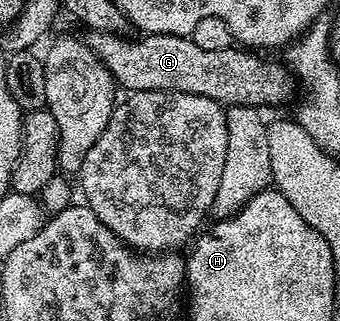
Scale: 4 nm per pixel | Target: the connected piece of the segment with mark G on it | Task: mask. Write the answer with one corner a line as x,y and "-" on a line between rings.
103,32
88,37
87,43
95,55
101,60
120,87
129,92
182,92
183,94
199,94
203,98
211,98
223,106
251,106
261,110
272,104
285,104
295,92
295,77
284,63
276,64
273,60
264,60
264,55
241,46
227,50
202,50
187,36
171,34
141,34
138,40
128,40
128,35
115,32

